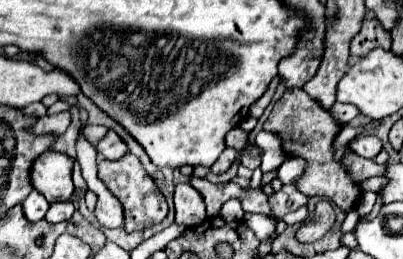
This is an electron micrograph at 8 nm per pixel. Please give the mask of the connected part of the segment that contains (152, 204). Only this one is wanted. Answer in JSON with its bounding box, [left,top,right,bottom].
[98,153,168,231]

